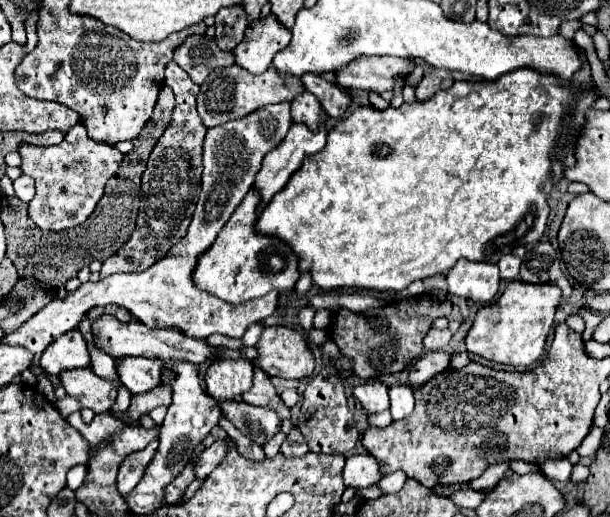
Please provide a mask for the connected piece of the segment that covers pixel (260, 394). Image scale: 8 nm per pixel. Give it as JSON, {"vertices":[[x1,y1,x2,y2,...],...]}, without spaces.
{"vertices":[[256,366,256,370,254,370,254,386,246,394,242,394,242,400,248,402,248,404,252,404,252,406,274,408,274,412,278,412,278,418,282,422,284,420,292,420,290,408,276,394,276,388,272,386,270,376,260,366]]}

